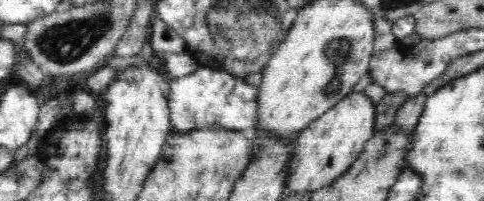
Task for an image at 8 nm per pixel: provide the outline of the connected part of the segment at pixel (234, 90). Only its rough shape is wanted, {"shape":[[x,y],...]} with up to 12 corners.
{"shape":[[197,66],[169,82],[172,131],[248,132],[259,88]]}

